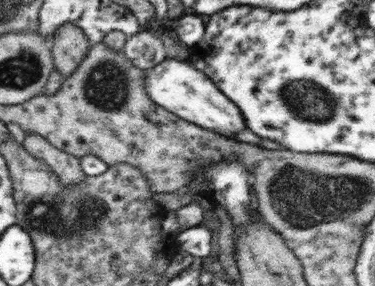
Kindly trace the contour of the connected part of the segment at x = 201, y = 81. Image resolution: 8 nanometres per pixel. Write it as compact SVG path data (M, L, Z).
M166 57L157 66L147 70L145 87L151 101L203 129L231 137L247 127L239 107L215 85L210 77L189 62Z

